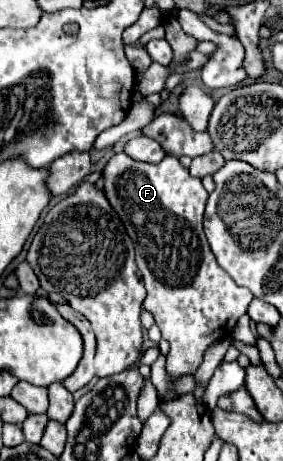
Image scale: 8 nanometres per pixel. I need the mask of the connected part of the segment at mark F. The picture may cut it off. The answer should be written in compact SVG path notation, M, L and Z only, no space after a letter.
M117 153L105 165L103 177L105 195L135 245L137 267L147 287L143 307L153 313L163 339L171 347L167 373L171 377L193 375L201 365L205 349L231 335L237 319L247 313L253 299L251 291L235 285L217 265L203 233L203 213L209 193L203 189L201 179L191 177L175 157L165 157L161 163L151 165Z

